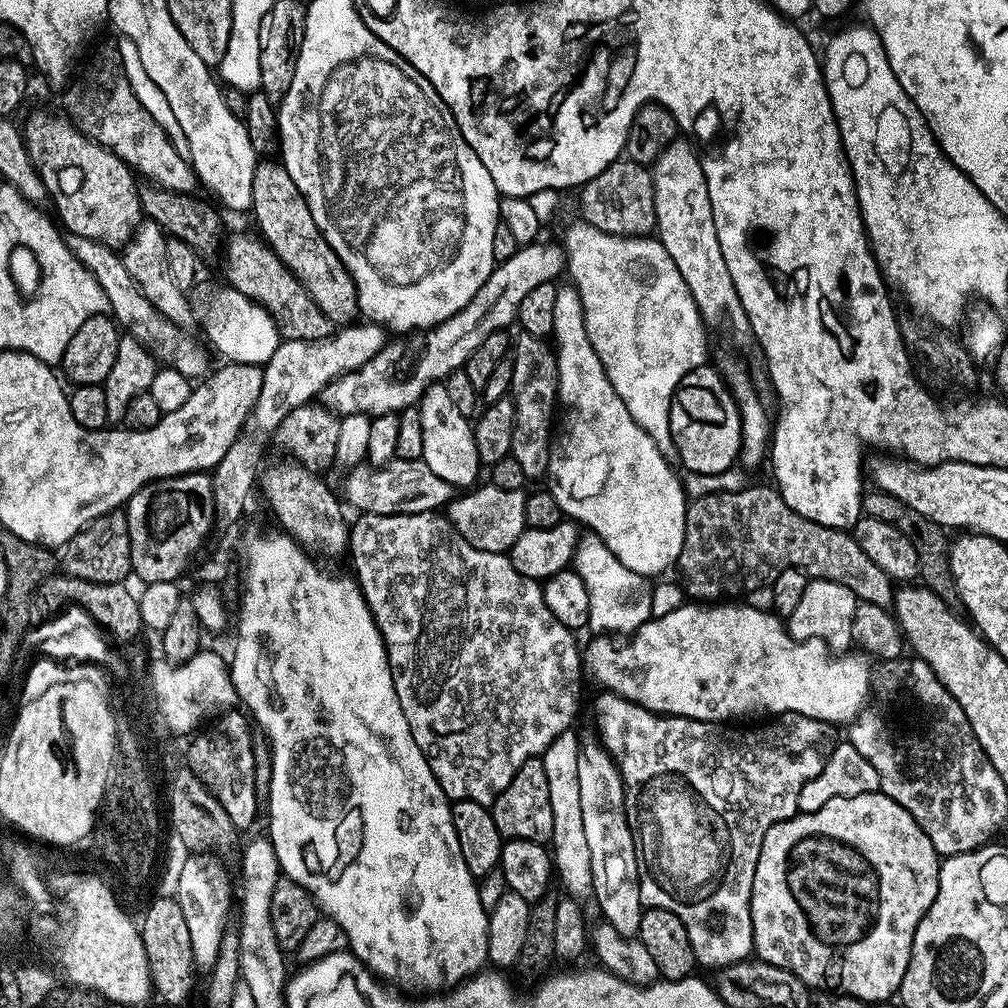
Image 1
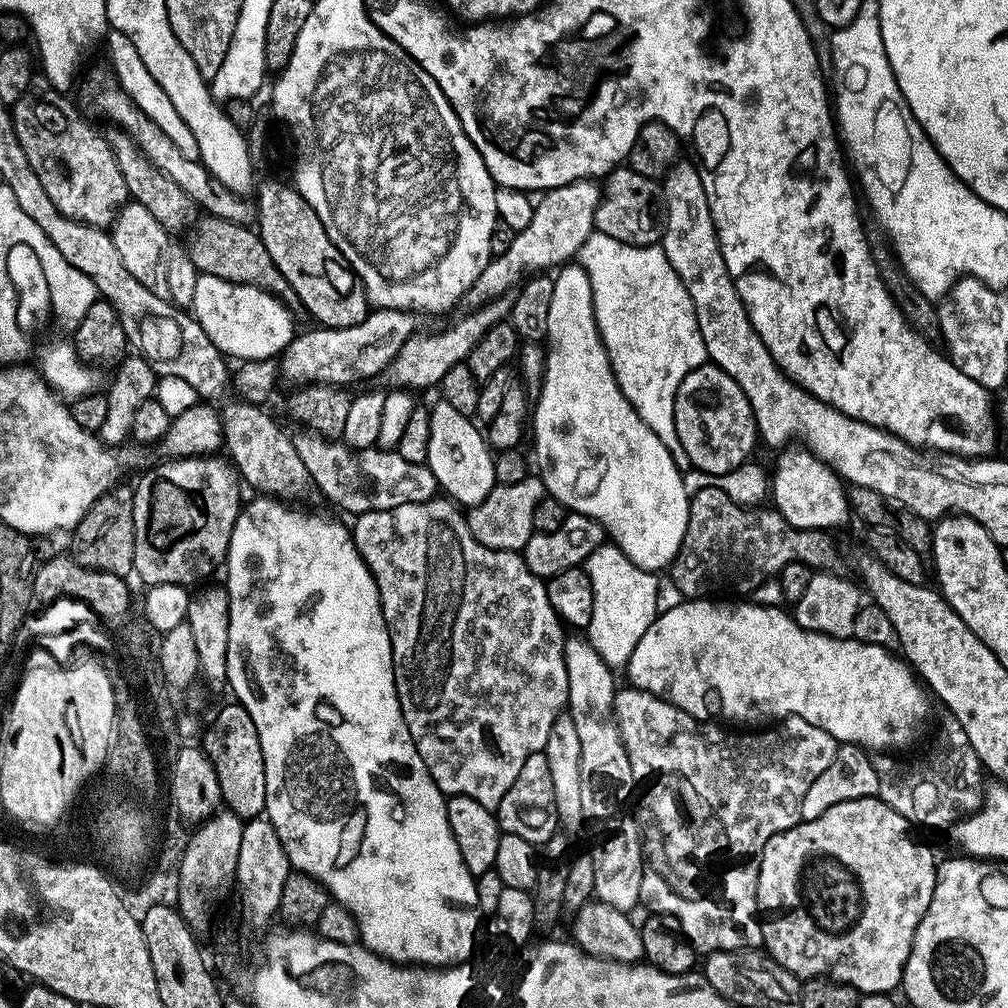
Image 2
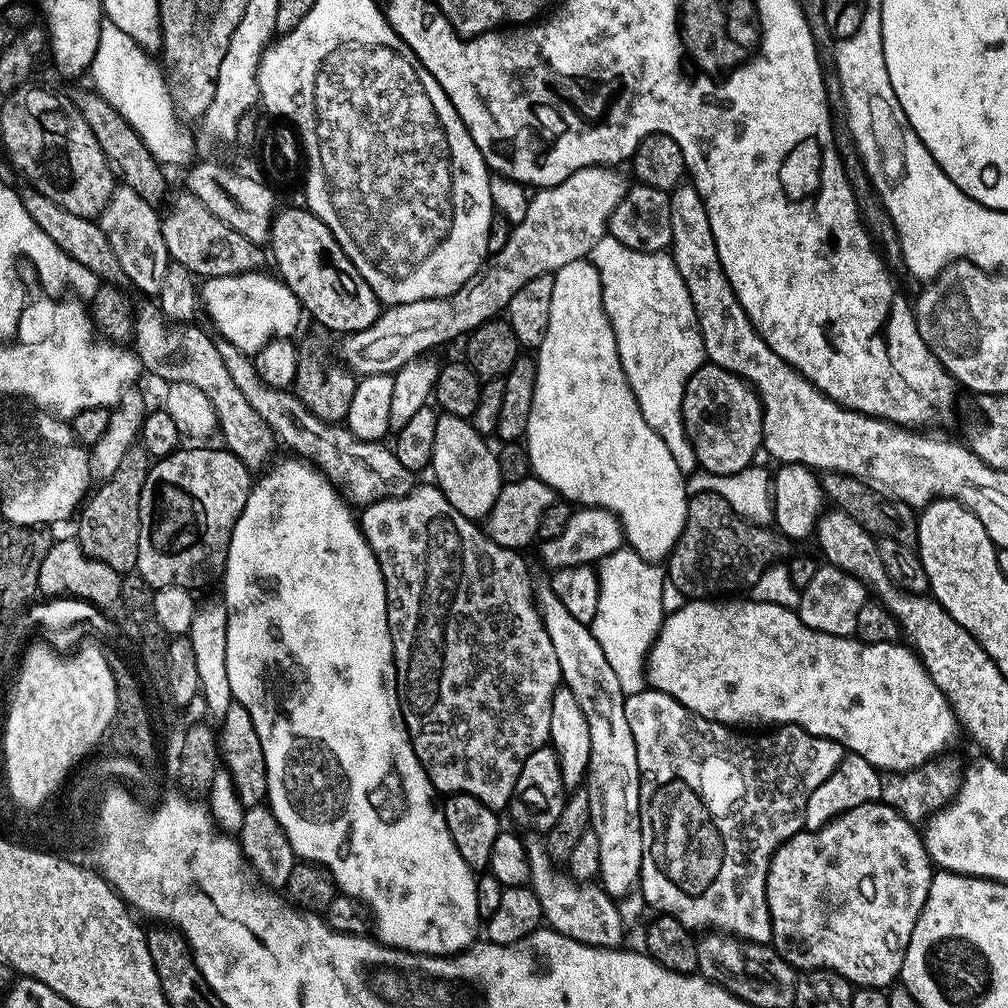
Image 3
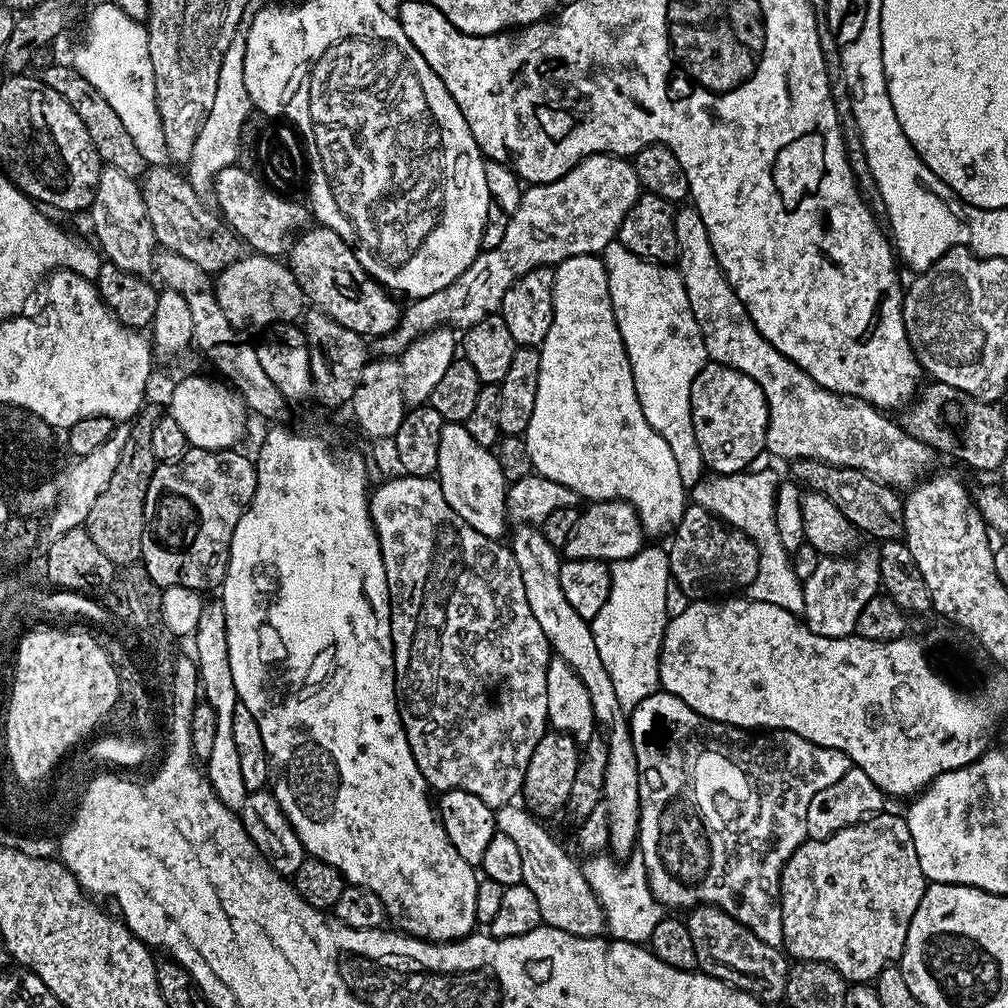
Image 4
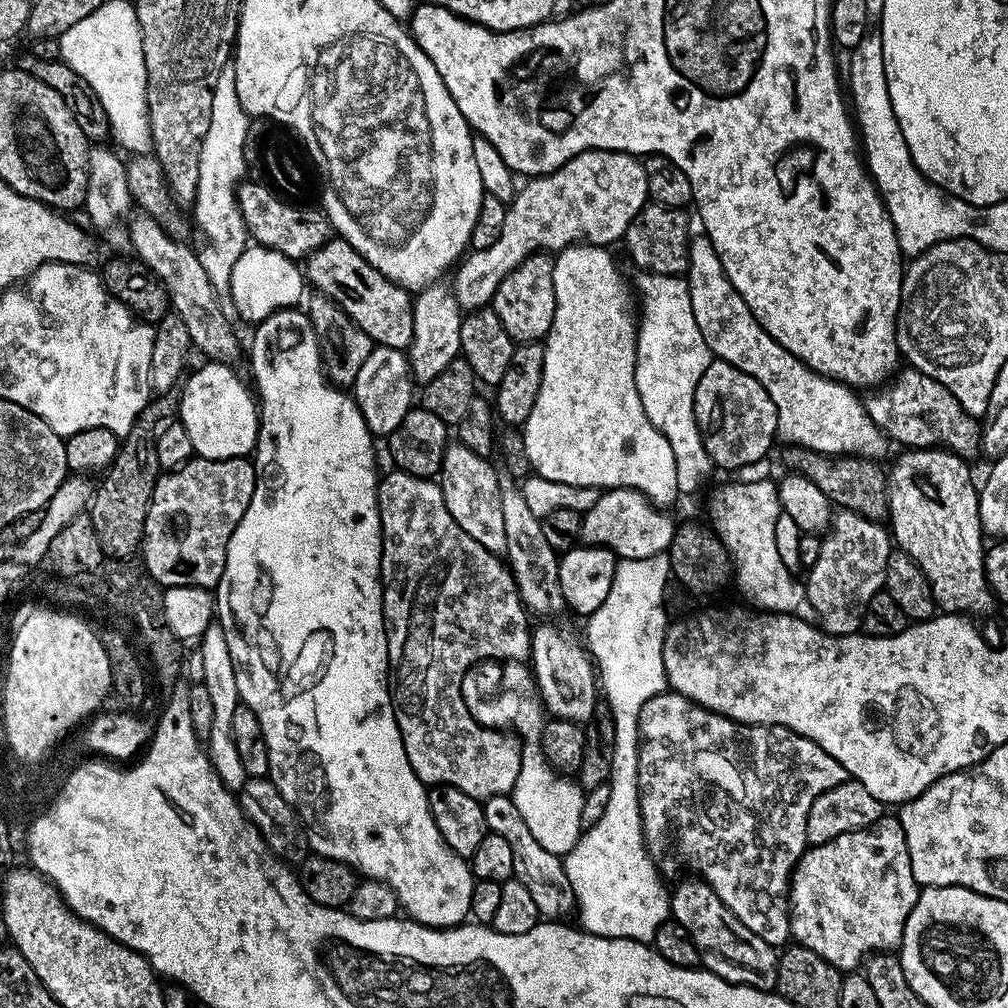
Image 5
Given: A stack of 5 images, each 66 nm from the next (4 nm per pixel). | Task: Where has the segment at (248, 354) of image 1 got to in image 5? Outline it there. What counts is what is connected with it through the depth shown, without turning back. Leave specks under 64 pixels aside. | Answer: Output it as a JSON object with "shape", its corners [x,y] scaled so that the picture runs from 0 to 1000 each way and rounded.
{"shape":[[[250,242],[243,246],[232,262],[226,296],[229,296],[240,316],[248,321],[255,321],[276,307],[295,305],[301,299],[302,286],[304,287],[304,276],[293,259],[276,252],[275,249]]]}

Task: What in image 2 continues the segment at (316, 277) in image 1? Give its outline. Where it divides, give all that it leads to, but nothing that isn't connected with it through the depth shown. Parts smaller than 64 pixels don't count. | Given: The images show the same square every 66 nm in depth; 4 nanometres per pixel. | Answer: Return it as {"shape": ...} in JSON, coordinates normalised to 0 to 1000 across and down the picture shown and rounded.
{"shape":[[[266,179],[257,187],[258,184],[252,190],[252,222],[268,256],[272,256],[272,264],[276,264],[280,276],[284,276],[289,293],[294,293],[299,304],[313,316],[313,320],[322,325],[351,324],[363,316],[367,303],[361,281],[353,275],[353,269],[345,263],[343,256],[339,256],[335,244],[327,240],[327,232],[323,232],[323,224],[319,224],[315,212],[308,208],[308,200],[304,200],[304,196],[286,181]]]}

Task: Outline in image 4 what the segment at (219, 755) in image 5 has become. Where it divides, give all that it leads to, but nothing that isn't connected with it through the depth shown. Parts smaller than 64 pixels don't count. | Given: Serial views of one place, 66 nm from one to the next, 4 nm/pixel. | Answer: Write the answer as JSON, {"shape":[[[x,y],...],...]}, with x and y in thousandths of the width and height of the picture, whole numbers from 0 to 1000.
{"shape":[[[207,594],[200,601],[200,609],[196,613],[196,621],[192,628],[193,635],[192,654],[194,664],[198,666],[198,686],[204,697],[212,700],[212,712],[216,716],[216,725],[212,728],[212,740],[204,751],[204,769],[212,788],[216,788],[216,792],[227,804],[237,807],[247,786],[244,784],[244,775],[240,772],[240,760],[236,757],[236,740],[232,740],[230,727],[232,704],[236,695],[232,669],[228,669],[228,645],[224,641],[224,605],[221,594]]]}

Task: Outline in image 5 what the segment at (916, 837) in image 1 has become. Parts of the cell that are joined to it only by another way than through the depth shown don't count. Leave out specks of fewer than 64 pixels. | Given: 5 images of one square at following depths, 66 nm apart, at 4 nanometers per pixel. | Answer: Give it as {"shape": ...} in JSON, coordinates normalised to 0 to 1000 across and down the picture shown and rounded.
{"shape":[[[878,808],[872,813],[868,813],[862,821],[853,821],[849,825],[840,825],[818,837],[805,838],[805,840],[795,847],[794,854],[790,857],[790,861],[786,865],[786,876],[784,878],[785,932],[793,939],[808,942],[808,946],[819,950],[819,954],[823,954],[829,960],[833,961],[834,965],[848,965],[860,953],[862,948],[880,945],[892,938],[893,934],[897,931],[899,911],[903,911],[903,903],[907,903],[909,893],[913,890],[914,884],[914,878],[910,877],[907,871],[907,863],[903,857],[903,847],[901,846],[899,831],[897,830],[897,824],[895,823],[893,814],[888,809]]]}

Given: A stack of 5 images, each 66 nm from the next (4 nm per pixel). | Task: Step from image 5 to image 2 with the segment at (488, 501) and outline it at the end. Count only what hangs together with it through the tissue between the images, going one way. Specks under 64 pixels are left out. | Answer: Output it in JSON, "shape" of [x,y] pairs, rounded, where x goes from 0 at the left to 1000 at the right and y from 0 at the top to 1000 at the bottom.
{"shape":[[[439,399],[428,402],[425,414],[427,415],[427,442],[423,459],[431,470],[436,487],[461,505],[478,499],[482,490],[486,490],[486,486],[492,480],[488,457],[490,448],[484,443],[481,430],[473,424],[469,414],[454,411],[450,403]]]}

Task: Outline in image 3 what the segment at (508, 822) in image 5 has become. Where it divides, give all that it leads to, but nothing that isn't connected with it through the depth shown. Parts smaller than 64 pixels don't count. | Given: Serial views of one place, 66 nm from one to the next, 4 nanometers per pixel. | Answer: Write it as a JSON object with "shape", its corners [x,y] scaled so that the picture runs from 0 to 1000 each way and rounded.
{"shape":[[[525,828],[520,833],[520,842],[526,855],[526,880],[538,899],[543,920],[562,931],[569,931],[569,935],[590,940],[613,940],[620,936],[621,914],[615,906],[615,898],[594,876],[576,875],[563,864],[555,865],[553,854],[548,852],[543,836],[535,828]]]}

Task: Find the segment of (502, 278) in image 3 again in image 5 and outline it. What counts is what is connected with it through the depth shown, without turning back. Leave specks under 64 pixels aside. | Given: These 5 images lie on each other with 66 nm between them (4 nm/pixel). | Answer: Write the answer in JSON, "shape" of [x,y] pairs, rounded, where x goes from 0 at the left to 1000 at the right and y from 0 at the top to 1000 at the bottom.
{"shape":[[[584,149],[565,157],[554,169],[544,171],[541,175],[525,178],[521,188],[513,190],[502,208],[502,220],[494,240],[486,248],[477,250],[465,249],[455,259],[451,267],[452,276],[446,280],[446,289],[456,301],[461,311],[474,306],[485,305],[502,272],[510,268],[522,256],[533,252],[551,252],[566,242],[594,242],[607,244],[607,241],[618,239],[625,220],[644,201],[643,182],[638,162],[624,151],[602,151],[601,149]]]}

